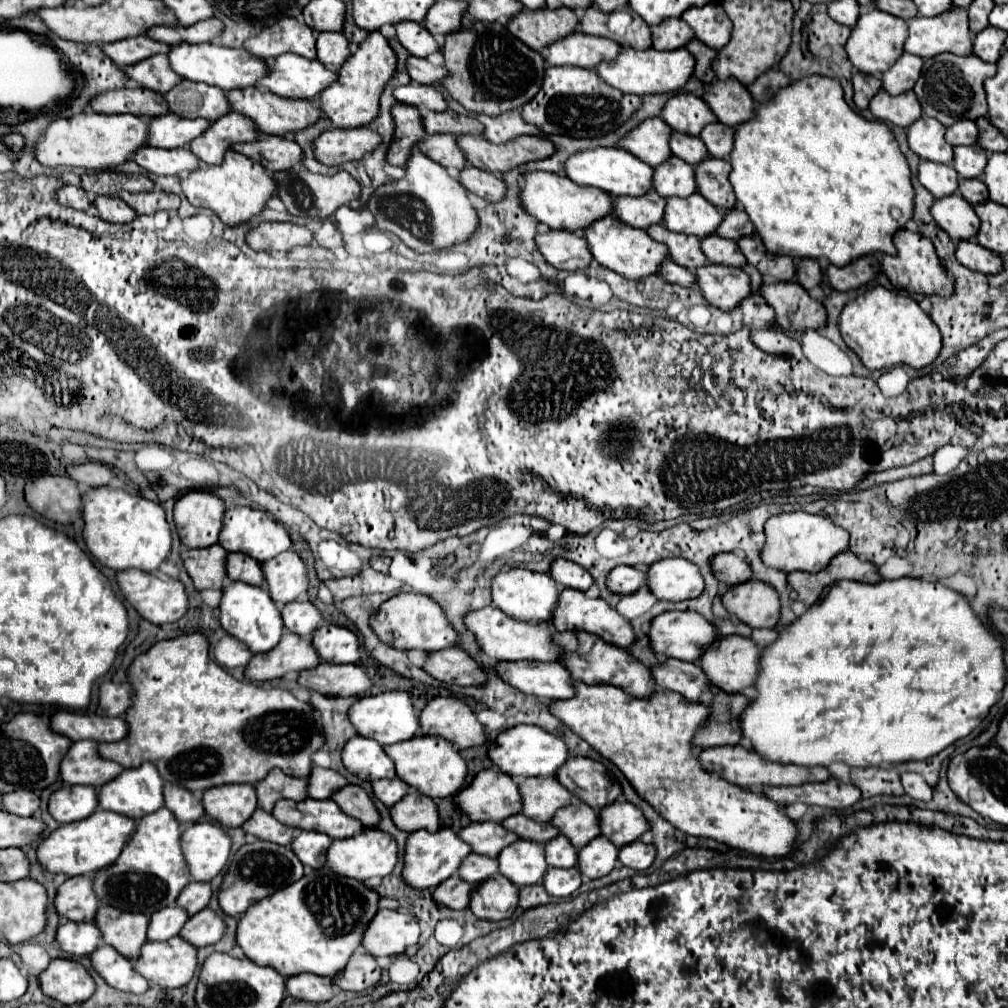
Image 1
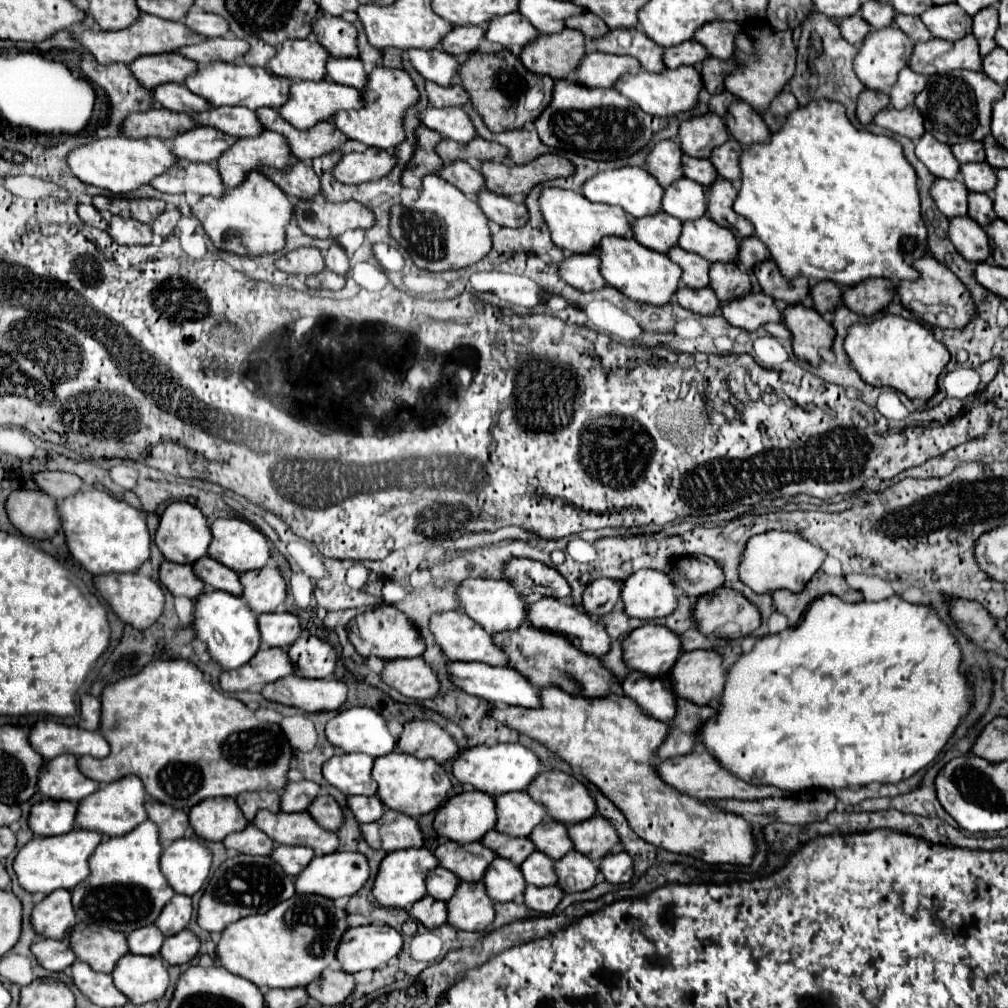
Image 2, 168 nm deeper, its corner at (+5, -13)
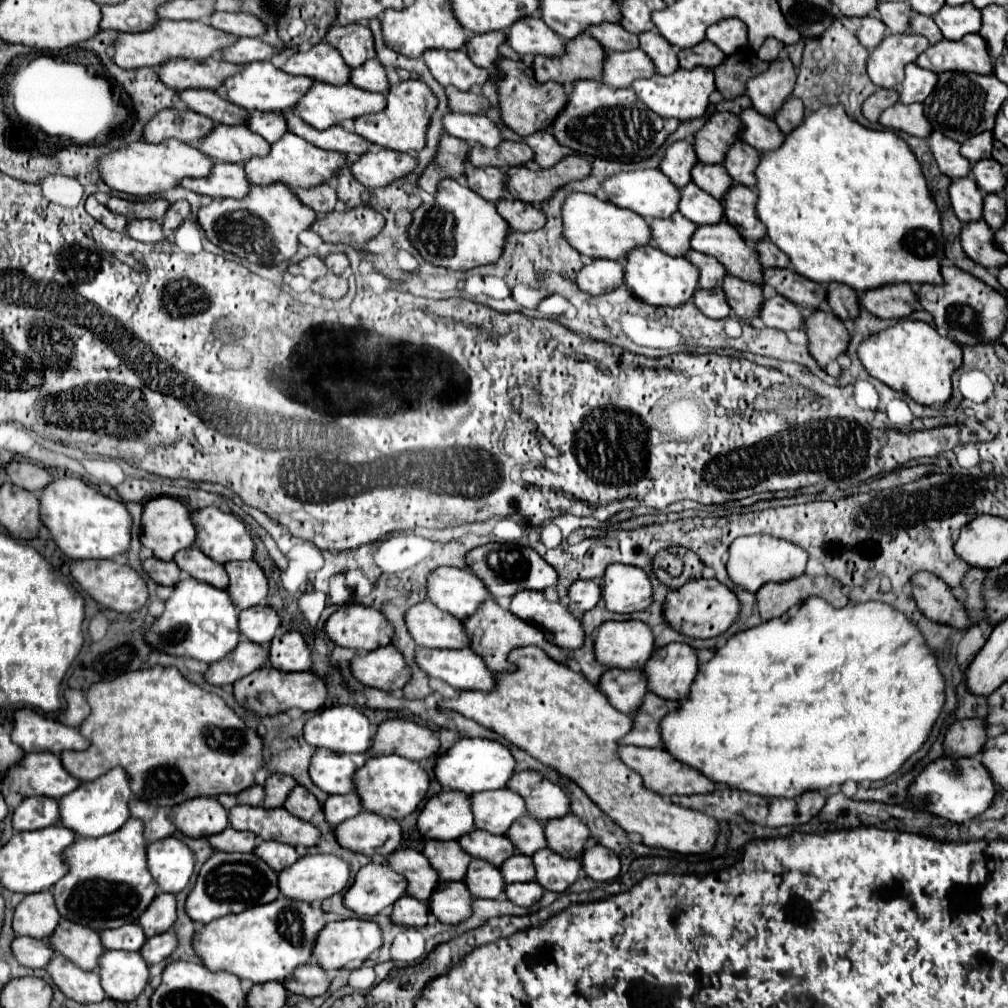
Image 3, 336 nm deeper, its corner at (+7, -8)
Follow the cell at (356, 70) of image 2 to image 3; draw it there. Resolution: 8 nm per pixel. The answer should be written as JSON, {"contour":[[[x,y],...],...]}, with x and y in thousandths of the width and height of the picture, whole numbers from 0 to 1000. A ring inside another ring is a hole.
{"contour":[[[367,59],[361,64],[347,68],[347,82],[357,88],[373,90],[373,92],[381,92],[387,86],[381,66],[375,63],[375,59]]]}

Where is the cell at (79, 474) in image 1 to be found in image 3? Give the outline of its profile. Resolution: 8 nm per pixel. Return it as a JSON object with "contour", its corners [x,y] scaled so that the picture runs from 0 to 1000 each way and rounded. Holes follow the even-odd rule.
{"contour":[[[10,459],[6,461],[6,469],[12,475],[12,479],[16,479],[18,483],[24,483],[28,487],[40,489],[46,481],[50,481],[54,477],[54,471],[38,461],[32,459]]]}

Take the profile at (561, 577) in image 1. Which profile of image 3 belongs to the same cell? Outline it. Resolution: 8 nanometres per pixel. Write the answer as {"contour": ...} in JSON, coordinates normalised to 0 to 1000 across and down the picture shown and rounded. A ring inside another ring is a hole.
{"contour":[[[484,539],[468,545],[462,551],[462,559],[464,559],[464,564],[468,564],[472,570],[476,570],[476,574],[480,574],[484,586],[488,586],[490,592],[498,592],[498,590],[508,592],[518,584],[540,586],[542,582],[548,582],[554,578],[554,568],[550,566],[550,563],[544,561],[540,555],[536,555],[536,551],[530,545],[518,543],[518,541]]]}

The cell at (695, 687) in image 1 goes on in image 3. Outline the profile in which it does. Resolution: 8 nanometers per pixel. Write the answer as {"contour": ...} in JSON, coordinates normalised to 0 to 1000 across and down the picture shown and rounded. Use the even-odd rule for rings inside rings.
{"contour":[[[603,664],[595,674],[595,686],[607,693],[607,699],[619,707],[629,709],[643,689],[641,672],[631,666],[619,664]]]}

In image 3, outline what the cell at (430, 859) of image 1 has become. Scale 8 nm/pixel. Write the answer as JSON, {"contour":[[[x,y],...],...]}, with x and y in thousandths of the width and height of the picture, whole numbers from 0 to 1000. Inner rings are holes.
{"contour":[[[371,852],[355,864],[341,888],[341,898],[357,910],[371,910],[401,890],[403,882],[405,874],[401,868],[387,862],[381,852]]]}

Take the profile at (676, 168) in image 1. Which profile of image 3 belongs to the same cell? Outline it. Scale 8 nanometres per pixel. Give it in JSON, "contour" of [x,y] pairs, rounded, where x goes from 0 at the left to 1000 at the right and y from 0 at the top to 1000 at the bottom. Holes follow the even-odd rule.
{"contour":[[[683,182],[675,188],[675,201],[673,209],[685,217],[690,223],[706,223],[716,219],[718,207],[714,205],[714,199],[696,189],[692,184]]]}

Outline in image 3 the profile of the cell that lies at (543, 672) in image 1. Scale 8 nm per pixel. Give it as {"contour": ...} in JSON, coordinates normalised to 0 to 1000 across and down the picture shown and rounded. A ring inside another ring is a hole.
{"contour":[[[415,644],[413,658],[425,672],[438,674],[456,686],[488,686],[492,682],[492,668],[468,644]]]}

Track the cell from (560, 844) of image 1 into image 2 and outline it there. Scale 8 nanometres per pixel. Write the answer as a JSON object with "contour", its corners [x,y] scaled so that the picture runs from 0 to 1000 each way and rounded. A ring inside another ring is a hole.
{"contour":[[[528,845],[520,853],[516,863],[522,877],[528,877],[528,879],[550,879],[554,873],[550,865],[550,853],[538,845]]]}

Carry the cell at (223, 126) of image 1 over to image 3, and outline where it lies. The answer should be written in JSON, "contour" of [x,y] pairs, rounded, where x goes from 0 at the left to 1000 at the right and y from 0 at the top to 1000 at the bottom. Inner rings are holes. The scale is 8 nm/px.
{"contour":[[[282,132],[274,142],[268,144],[266,154],[250,156],[248,160],[244,160],[242,170],[246,174],[246,182],[250,182],[250,184],[266,184],[272,180],[280,180],[288,188],[294,188],[294,186],[310,186],[313,182],[323,182],[341,164],[345,164],[343,154],[310,146],[306,140],[298,138],[296,134]]]}

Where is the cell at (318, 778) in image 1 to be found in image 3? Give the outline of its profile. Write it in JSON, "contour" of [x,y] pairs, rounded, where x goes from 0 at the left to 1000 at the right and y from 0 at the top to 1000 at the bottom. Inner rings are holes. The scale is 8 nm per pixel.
{"contour":[[[272,767],[264,773],[264,793],[262,793],[262,801],[280,801],[288,789],[288,785],[294,781],[294,773],[290,773],[288,769],[280,769],[280,767]]]}

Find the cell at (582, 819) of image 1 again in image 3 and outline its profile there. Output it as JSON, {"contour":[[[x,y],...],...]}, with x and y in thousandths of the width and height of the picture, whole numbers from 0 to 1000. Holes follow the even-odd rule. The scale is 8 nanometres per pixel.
{"contour":[[[520,809],[516,811],[506,822],[504,830],[512,834],[512,842],[520,848],[530,848],[534,842],[542,842],[542,826],[540,826],[540,816],[534,814],[532,811]]]}

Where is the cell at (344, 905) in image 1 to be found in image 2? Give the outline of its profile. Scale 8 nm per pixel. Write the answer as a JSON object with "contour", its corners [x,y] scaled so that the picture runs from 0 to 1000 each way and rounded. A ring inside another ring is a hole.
{"contour":[[[292,887],[288,893],[278,895],[276,899],[268,901],[264,907],[244,909],[232,917],[226,917],[220,923],[220,929],[214,937],[214,950],[224,962],[252,974],[256,980],[304,978],[310,972],[313,972],[321,960],[333,954],[333,940],[343,921],[345,921],[343,905],[339,901],[333,901],[329,893],[313,887]]]}

